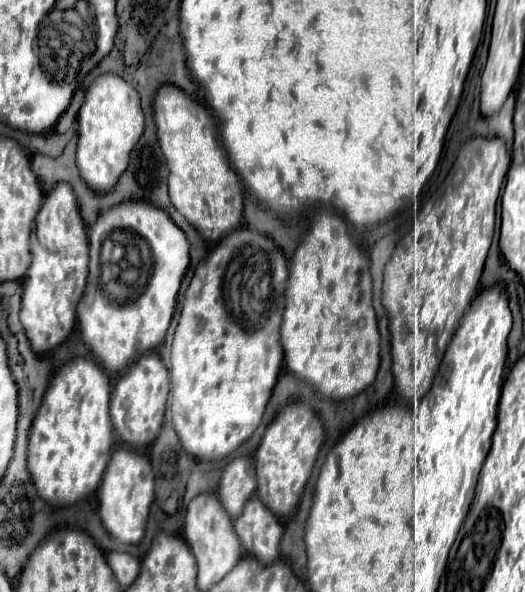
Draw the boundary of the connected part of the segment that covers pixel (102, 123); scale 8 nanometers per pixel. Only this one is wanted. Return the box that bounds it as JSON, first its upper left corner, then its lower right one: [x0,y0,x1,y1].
[77,73,145,193]

